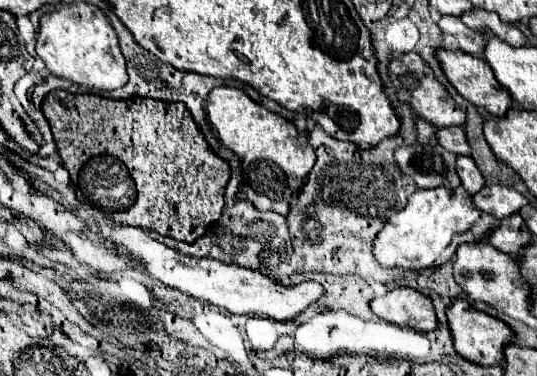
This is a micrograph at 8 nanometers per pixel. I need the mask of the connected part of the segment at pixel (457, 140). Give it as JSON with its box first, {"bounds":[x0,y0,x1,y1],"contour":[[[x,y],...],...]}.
{"bounds":[436,127,470,155],"contour":[[[446,127],[446,129],[438,129],[436,133],[438,143],[446,149],[452,151],[456,155],[470,155],[470,147],[464,135],[464,127]]]}

